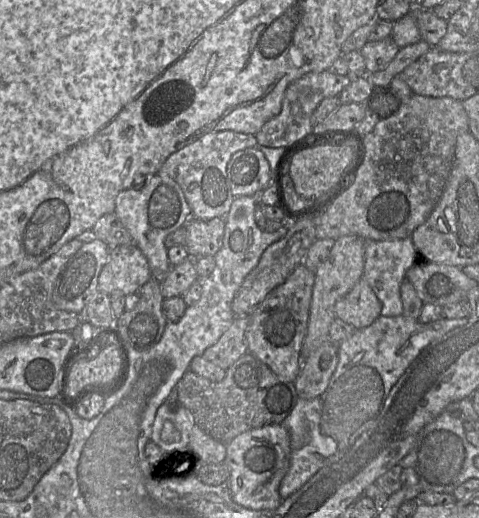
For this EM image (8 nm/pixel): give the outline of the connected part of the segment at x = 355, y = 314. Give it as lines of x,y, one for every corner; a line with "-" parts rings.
362,277
349,293
336,302
334,309
336,317
361,329
381,315
382,303

